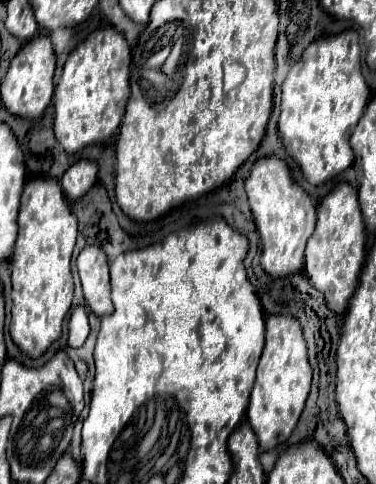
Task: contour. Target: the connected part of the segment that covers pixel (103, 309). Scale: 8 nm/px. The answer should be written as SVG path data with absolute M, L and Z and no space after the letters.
M90 245L80 251L76 263L84 299L92 309L92 313L98 317L112 313L114 305L110 299L110 273L108 273L106 253L100 247Z

